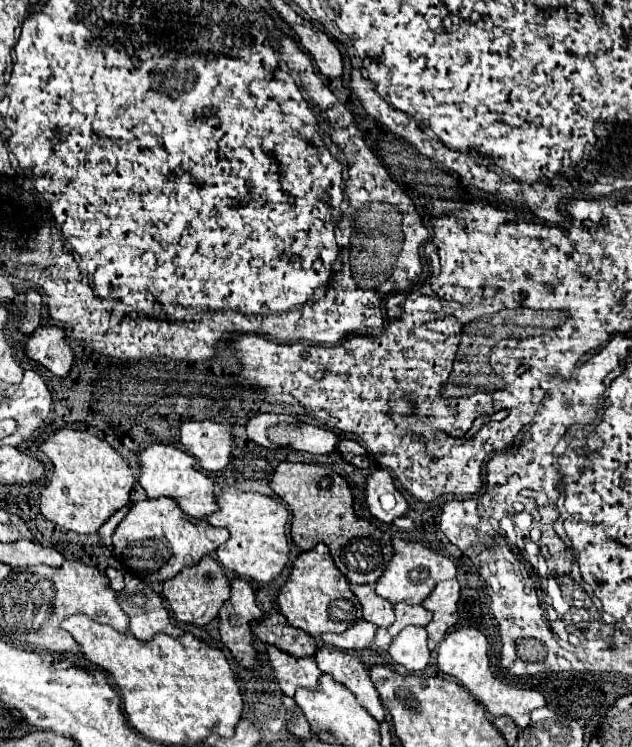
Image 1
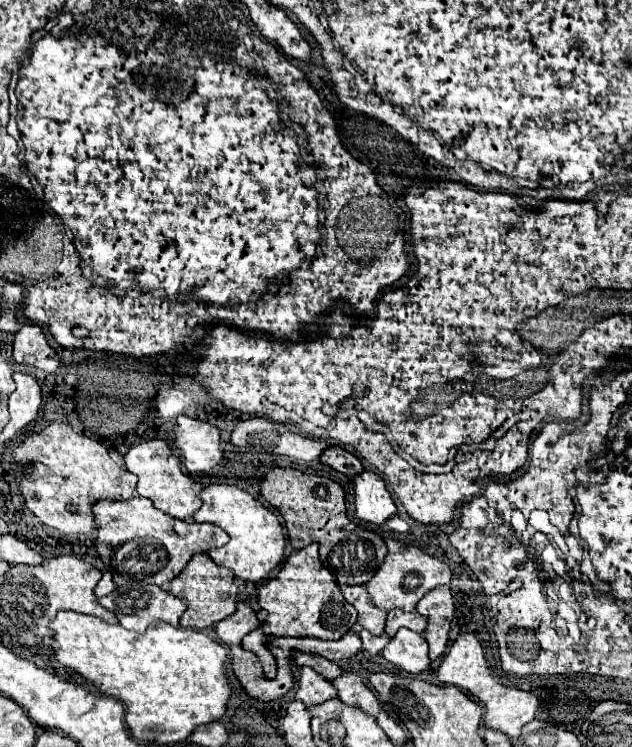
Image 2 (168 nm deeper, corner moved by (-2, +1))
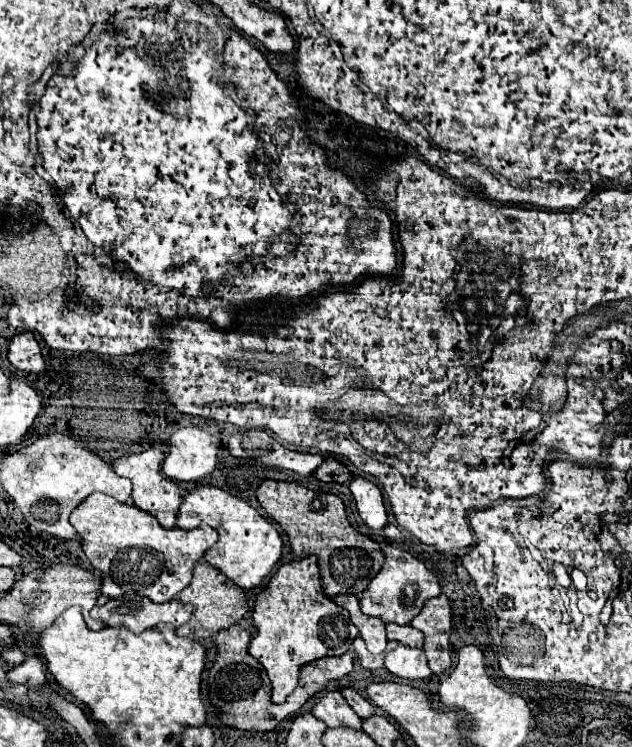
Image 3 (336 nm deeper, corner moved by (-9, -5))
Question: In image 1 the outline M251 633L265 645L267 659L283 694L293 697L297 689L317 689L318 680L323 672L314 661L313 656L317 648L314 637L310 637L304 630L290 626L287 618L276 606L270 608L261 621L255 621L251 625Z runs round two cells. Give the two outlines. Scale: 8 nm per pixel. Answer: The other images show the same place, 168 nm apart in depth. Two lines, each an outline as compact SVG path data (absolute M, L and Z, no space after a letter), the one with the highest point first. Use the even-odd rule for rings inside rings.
M270 608L268 614L261 621L251 625L252 635L256 635L263 645L277 646L283 652L288 652L296 658L314 656L316 642L304 630L293 628L282 615L279 608Z
M265 644L265 653L283 694L293 697L297 689L317 689L323 672L313 656L296 658L270 644Z

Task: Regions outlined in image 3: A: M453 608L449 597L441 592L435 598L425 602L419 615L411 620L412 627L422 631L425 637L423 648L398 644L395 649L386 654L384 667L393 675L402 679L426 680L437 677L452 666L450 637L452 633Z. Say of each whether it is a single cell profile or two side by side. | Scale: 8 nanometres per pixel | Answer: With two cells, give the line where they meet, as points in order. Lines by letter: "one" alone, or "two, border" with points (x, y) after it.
A: two, border (423, 648), (422, 651), (428, 666), (434, 675)

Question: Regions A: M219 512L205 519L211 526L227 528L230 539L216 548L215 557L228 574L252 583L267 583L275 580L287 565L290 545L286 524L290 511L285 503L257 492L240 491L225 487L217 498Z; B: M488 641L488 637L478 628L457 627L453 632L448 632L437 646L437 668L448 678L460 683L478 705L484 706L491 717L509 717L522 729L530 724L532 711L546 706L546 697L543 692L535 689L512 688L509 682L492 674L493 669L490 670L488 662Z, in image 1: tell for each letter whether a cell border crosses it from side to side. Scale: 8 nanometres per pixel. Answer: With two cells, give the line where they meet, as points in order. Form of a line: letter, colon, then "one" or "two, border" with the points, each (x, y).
A: one
B: one

